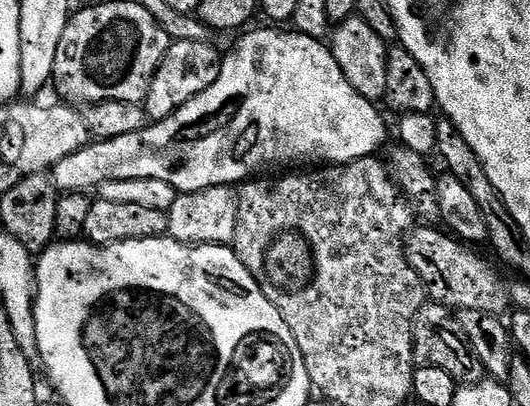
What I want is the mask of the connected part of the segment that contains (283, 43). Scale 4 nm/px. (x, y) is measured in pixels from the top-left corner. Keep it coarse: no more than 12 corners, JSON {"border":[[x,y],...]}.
{"border":[[245,32],[166,119],[89,140],[64,193],[348,165],[388,129],[318,37]]}

